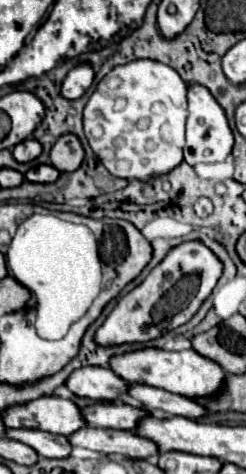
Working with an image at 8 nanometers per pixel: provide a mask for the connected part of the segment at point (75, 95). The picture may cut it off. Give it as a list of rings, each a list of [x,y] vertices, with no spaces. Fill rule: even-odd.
[[[88,64],[76,66],[74,70],[68,72],[68,76],[62,82],[62,96],[66,100],[78,100],[90,86],[94,80],[94,70]]]

